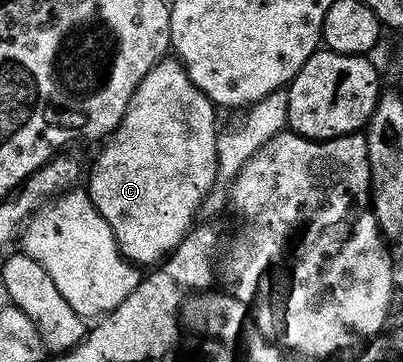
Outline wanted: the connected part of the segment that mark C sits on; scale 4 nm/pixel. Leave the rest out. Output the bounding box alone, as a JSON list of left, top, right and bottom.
[87,58,218,265]

